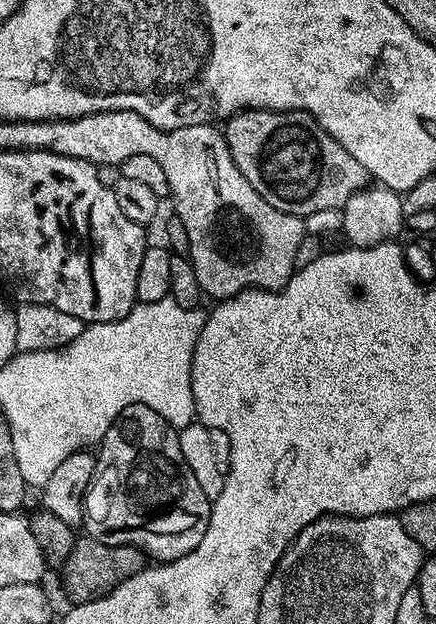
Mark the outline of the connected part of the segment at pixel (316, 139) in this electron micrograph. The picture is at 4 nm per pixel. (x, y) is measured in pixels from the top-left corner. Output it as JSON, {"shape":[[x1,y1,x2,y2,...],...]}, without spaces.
{"shape":[[240,110,238,114,232,114,230,118,226,119,224,126,227,127,222,127,223,139,227,141,227,147,237,168,241,168,241,176,245,176,245,180,249,180,249,184,253,184,253,188,257,188,259,195,265,200,269,200,269,204,273,204,273,208,277,208,281,212,306,216,313,212,321,212,325,208,338,210,347,203,349,196,353,196,358,190,364,189,368,185,367,170,361,168,361,164,357,164,357,160,353,160,353,156,349,156,349,152,345,152,345,148,341,148,341,144,337,144,337,140,333,140,333,136,329,136,329,132,325,132,321,128,321,124,317,124,317,120,311,114,305,113,304,110]]}

